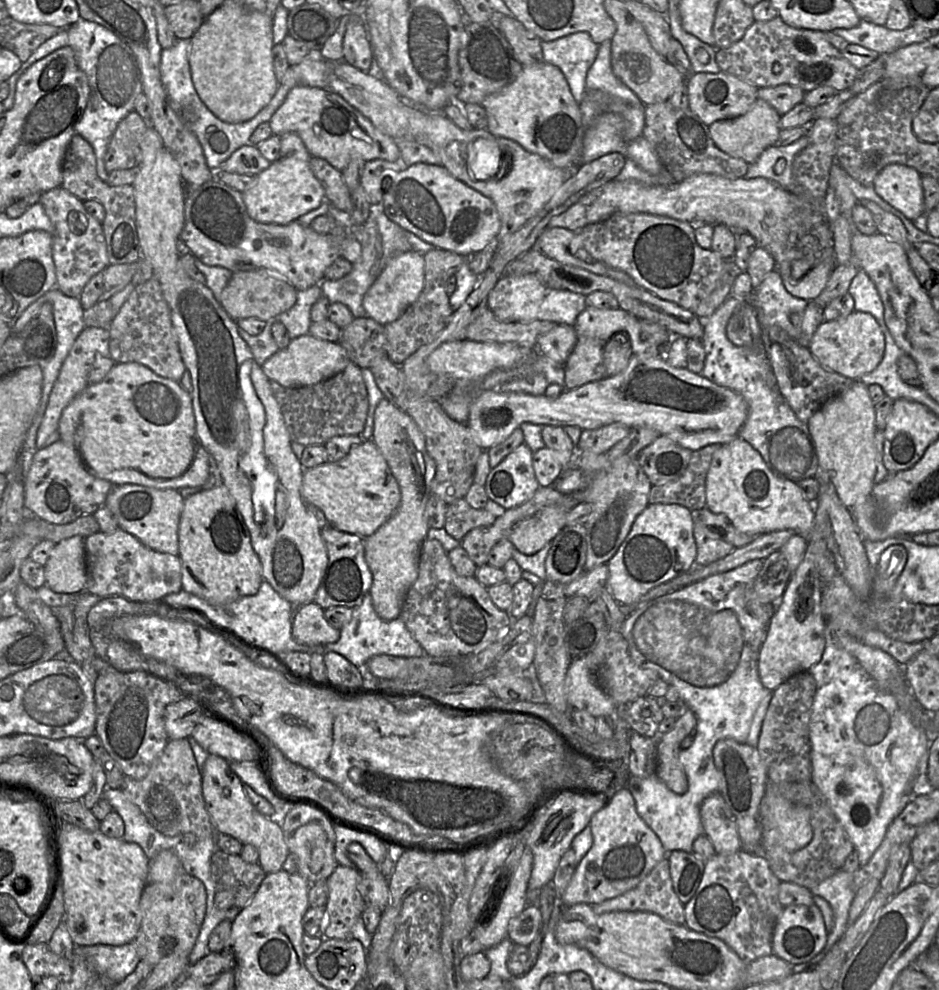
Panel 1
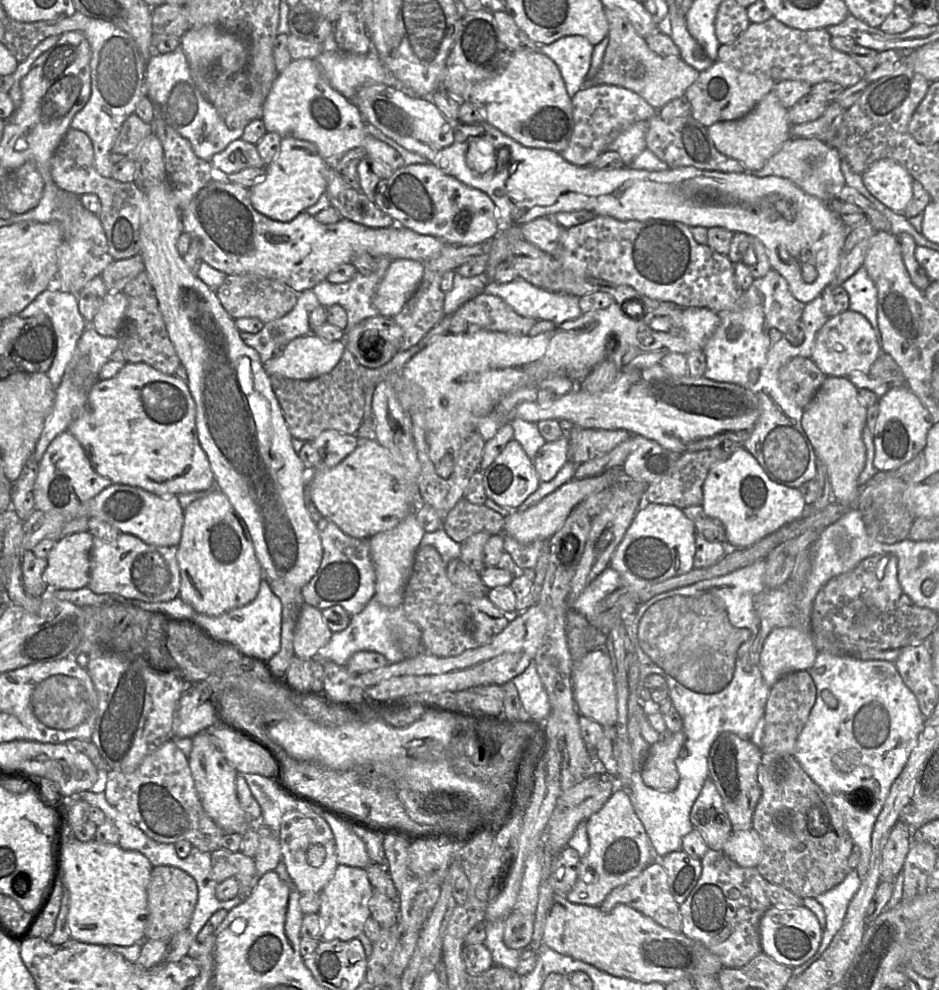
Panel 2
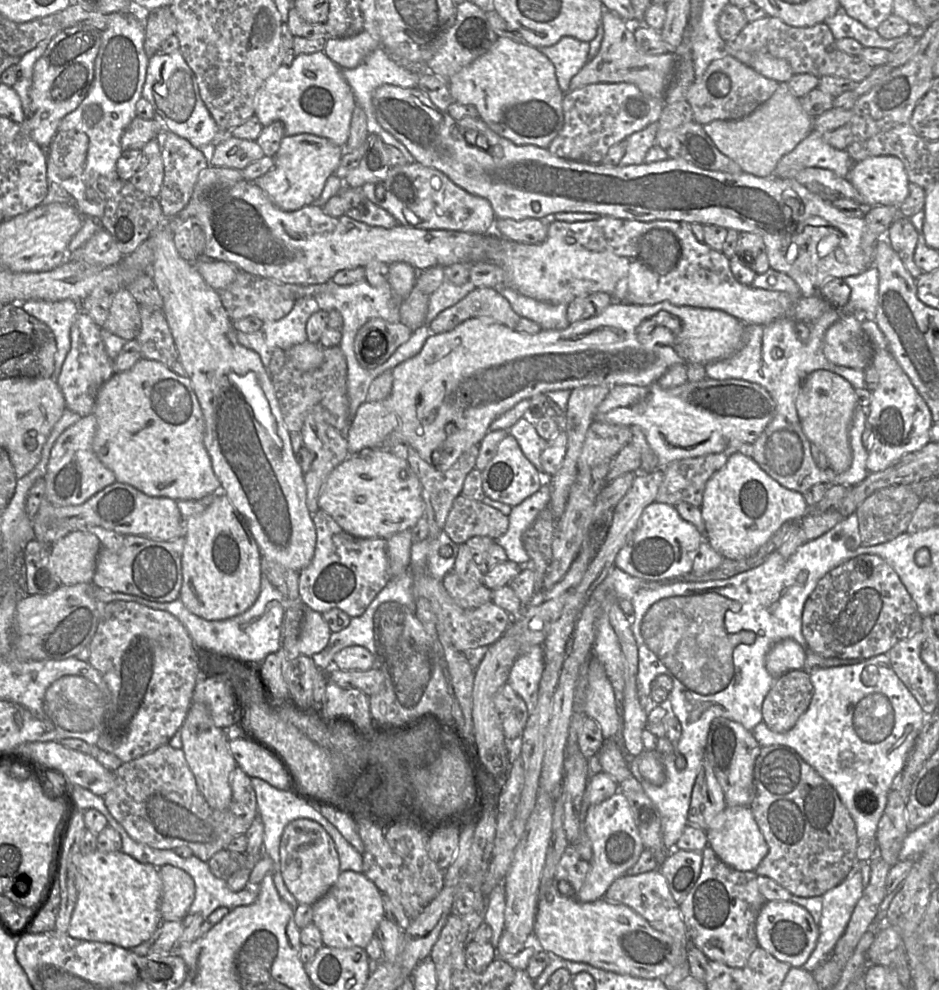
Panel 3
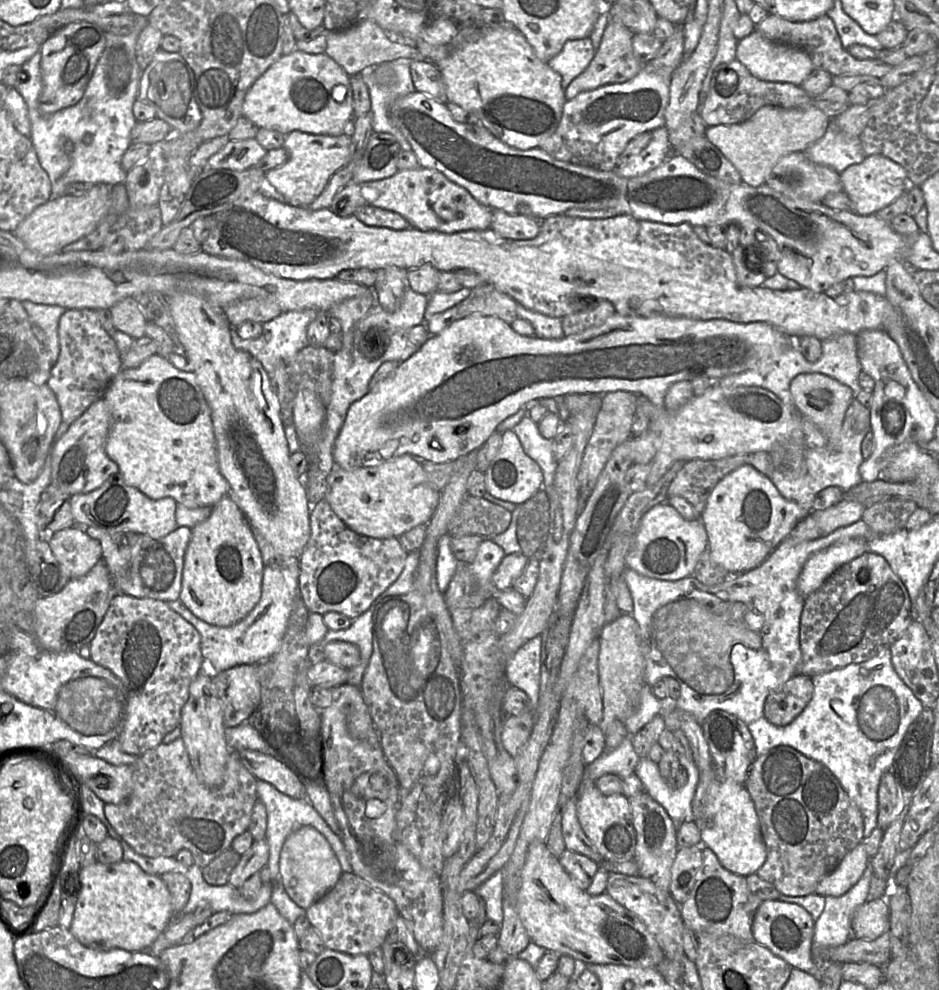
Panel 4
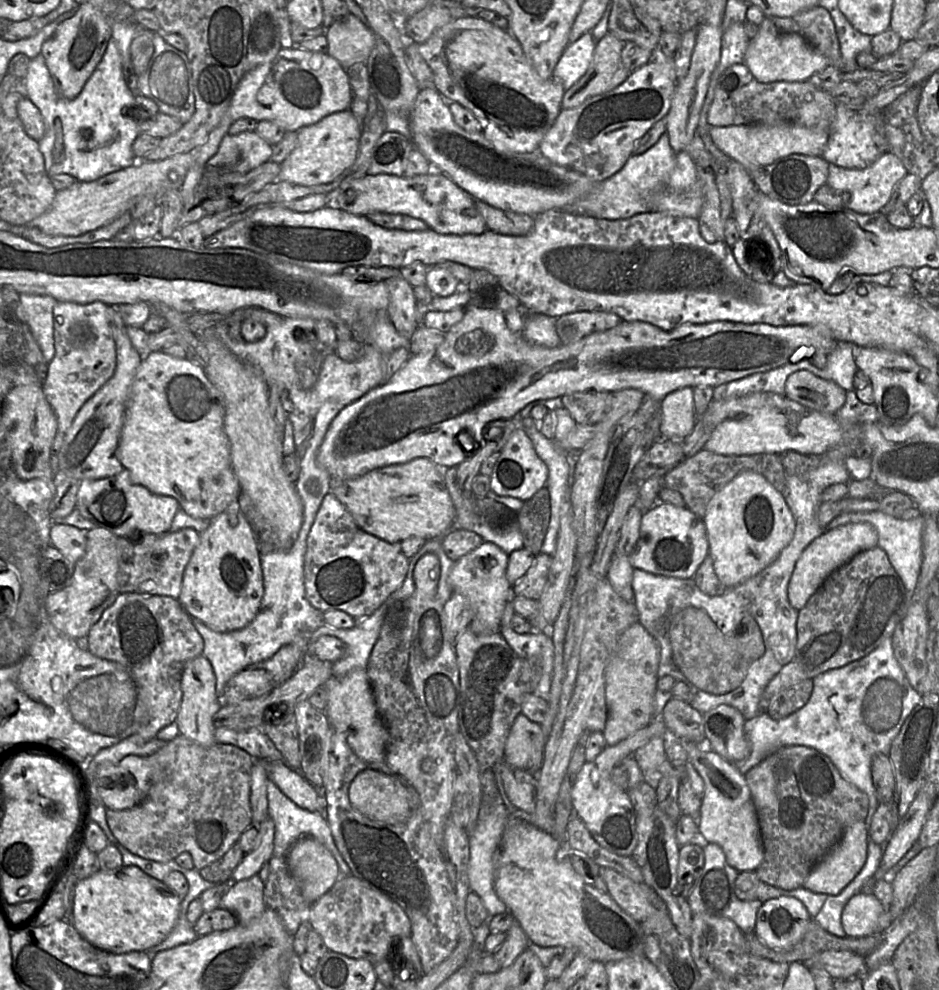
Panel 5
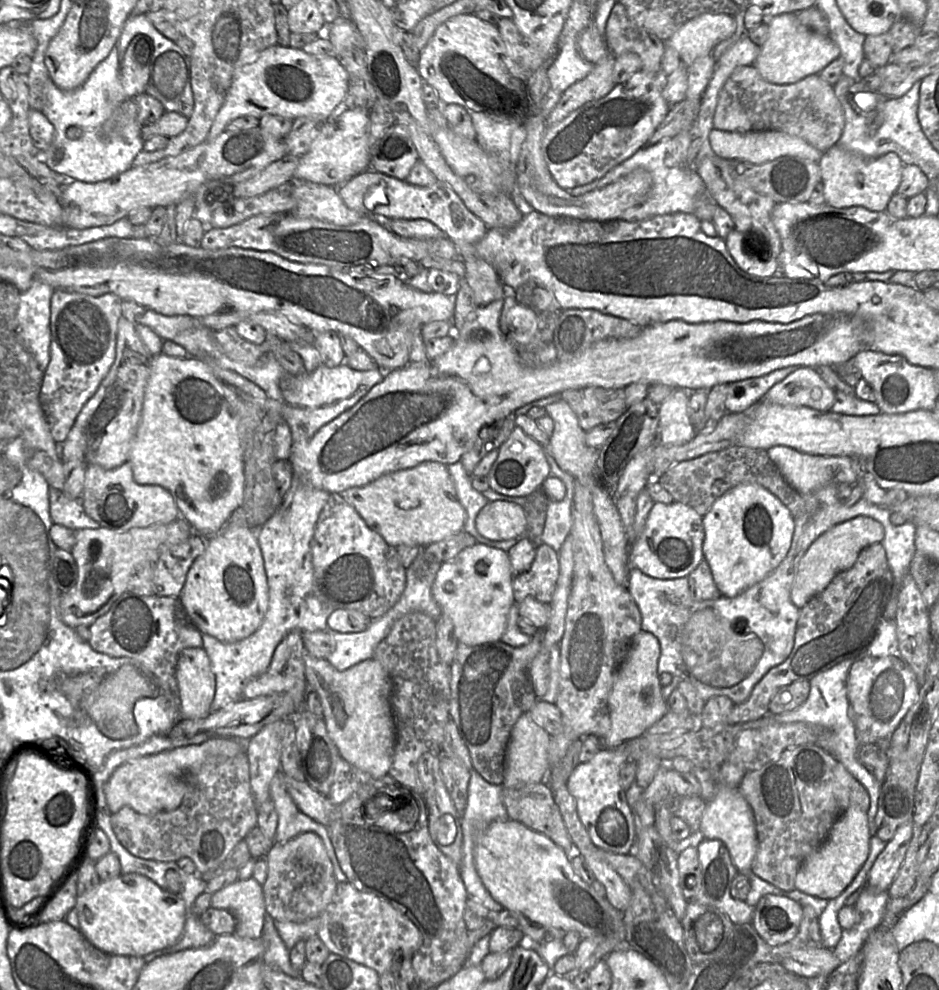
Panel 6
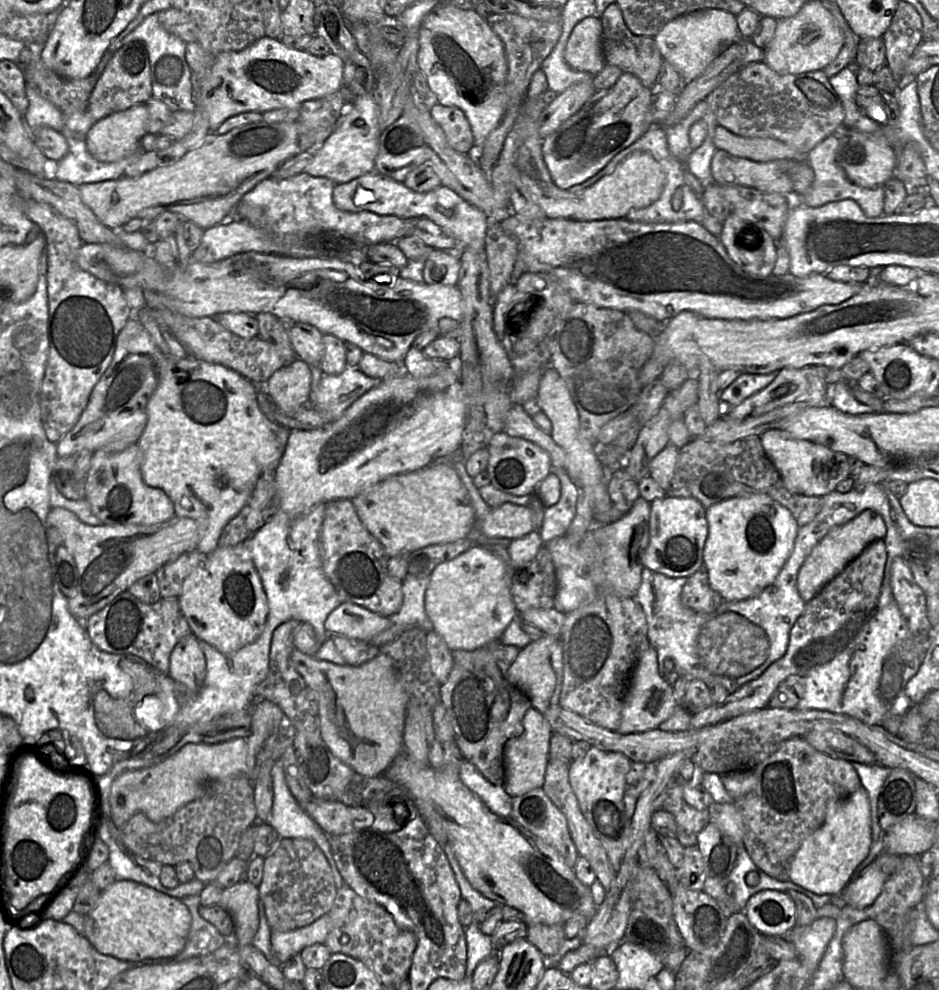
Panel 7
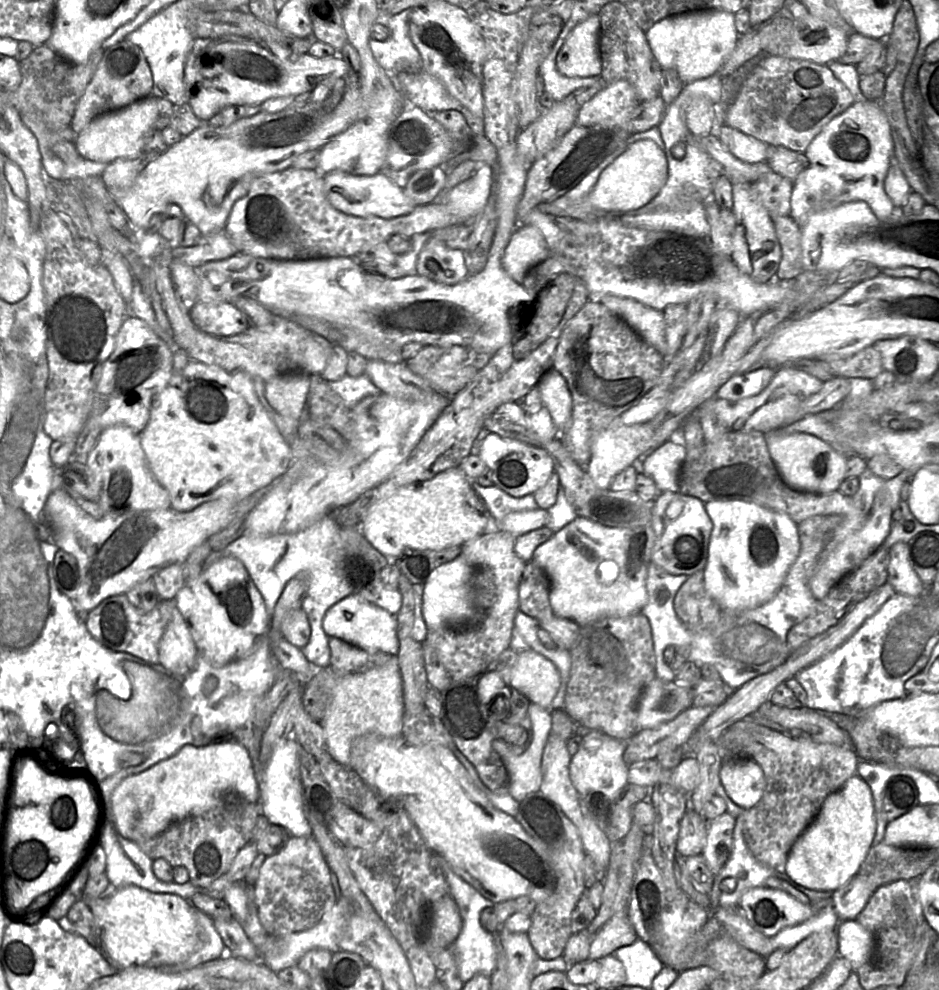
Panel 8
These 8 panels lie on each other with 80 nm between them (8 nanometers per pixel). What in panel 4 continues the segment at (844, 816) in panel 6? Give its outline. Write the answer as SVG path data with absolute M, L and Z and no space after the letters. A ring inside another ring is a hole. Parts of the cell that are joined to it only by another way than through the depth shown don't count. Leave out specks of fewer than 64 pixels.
M860 842L845 855L830 874L819 882L814 893L823 896L841 896L862 876L870 858Z

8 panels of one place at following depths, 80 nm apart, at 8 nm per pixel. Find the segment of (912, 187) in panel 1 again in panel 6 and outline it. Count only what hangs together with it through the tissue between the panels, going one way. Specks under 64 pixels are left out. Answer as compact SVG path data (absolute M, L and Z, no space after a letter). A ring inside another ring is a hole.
M838 144L823 152L818 165L826 205L838 208L862 207L872 212L885 211L901 182L904 167L898 155L893 152L876 159L867 159Z

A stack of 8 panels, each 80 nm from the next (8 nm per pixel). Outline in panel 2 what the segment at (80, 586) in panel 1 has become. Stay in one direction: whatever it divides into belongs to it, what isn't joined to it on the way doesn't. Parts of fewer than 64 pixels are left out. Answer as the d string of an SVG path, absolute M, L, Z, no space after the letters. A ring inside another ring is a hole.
M77 532L57 540L47 557L44 579L55 590L77 590L88 585L90 580L90 553L94 537L90 532Z

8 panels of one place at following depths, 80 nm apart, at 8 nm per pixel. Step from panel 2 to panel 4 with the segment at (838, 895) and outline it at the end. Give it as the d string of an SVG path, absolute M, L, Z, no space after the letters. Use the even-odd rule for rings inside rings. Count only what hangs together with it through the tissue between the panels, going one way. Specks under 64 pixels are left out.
M869 862L858 881L841 896L826 896L823 912L814 922L811 956L820 958L822 949L846 943L852 937L851 920L855 910L868 900L873 869Z

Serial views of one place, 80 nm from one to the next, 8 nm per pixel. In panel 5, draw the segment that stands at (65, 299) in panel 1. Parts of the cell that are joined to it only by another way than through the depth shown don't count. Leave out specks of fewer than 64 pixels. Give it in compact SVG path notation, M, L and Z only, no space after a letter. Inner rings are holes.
M19 294L25 321L49 364L55 356L53 309L57 301L49 295Z

